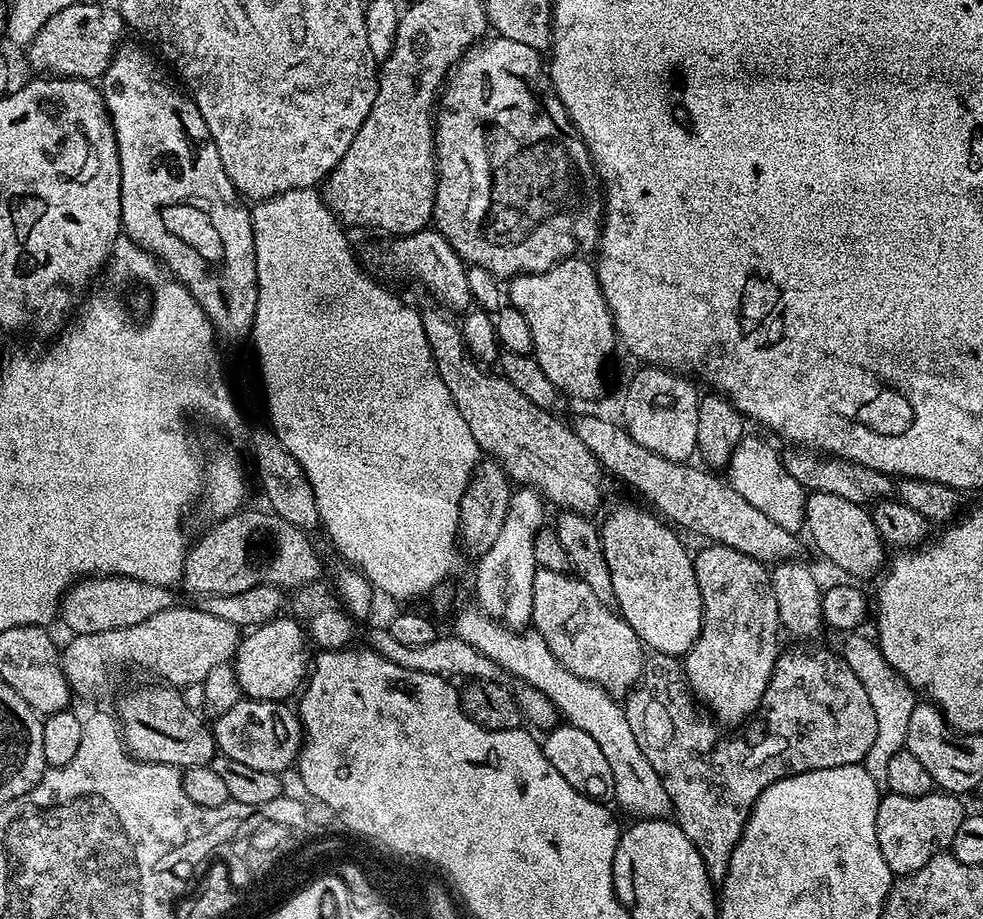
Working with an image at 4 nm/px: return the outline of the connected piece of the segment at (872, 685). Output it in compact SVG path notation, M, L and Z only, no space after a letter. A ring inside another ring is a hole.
M854 632L847 635L842 655L844 660L866 686L866 694L870 697L871 706L875 710L877 719L877 733L874 744L867 751L867 757L863 760L864 769L874 779L874 784L878 786L880 793L888 792L889 782L887 781L887 763L895 753L904 747L906 740L907 727L910 726L910 715L916 697L915 691L911 684L905 679L900 672L894 670L881 654L879 645L862 635L862 632Z

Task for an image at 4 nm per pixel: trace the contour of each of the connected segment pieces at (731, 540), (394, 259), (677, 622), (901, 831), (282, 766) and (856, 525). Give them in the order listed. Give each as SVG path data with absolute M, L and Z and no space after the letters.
M580 416L576 421L571 421L570 427L582 442L582 446L586 446L586 450L590 450L590 454L594 454L594 458L600 463L601 469L605 473L613 472L614 475L621 476L634 491L641 492L653 504L651 507L665 521L671 522L677 529L689 528L690 531L705 536L705 541L730 546L750 558L759 560L765 566L792 562L799 557L796 555L800 552L799 539L801 537L790 530L782 530L782 526L778 526L778 522L773 522L772 519L766 518L766 514L762 514L762 510L750 506L750 502L746 502L746 498L742 498L742 494L734 491L731 484L725 482L721 477L720 481L718 477L711 476L710 473L703 472L700 468L691 468L691 463L668 461L666 458L652 453L644 446L640 446L638 442L634 442L615 419L612 421L603 420L600 416Z
M425 230L415 232L409 236L392 238L387 241L389 244L368 244L362 252L362 264L369 273L393 272L396 276L409 276L412 280L417 280L430 295L433 296L435 303L441 309L451 310L453 313L460 314L472 304L470 285L466 283L468 268L464 260L446 242L444 235L435 230Z
M640 508L614 509L599 525L600 541L604 543L606 566L610 566L614 582L615 607L624 621L651 651L653 648L664 656L680 658L700 636L704 599L698 590L690 552L688 556L677 533L659 515L648 512Z
M943 790L927 792L925 796L906 798L905 796L881 795L876 815L878 850L886 858L886 866L897 877L908 876L922 870L930 858L951 849L954 833L962 826L966 809L960 805L961 797Z
M241 698L237 704L230 706L230 710L226 710L226 714L215 717L211 725L217 749L223 755L234 758L234 762L243 762L254 770L284 774L291 764L293 767L297 763L302 743L300 717L288 706L278 700Z
M813 492L807 497L804 505L804 518L806 532L812 535L817 550L834 567L841 568L852 576L874 575L873 577L885 567L886 548L881 541L880 531L872 520L872 513L865 505L846 502L846 498L838 498L838 494Z

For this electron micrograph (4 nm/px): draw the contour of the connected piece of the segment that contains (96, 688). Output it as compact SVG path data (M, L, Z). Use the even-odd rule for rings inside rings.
M173 606L129 628L81 632L71 639L60 652L60 668L68 687L79 697L98 695L107 684L115 682L120 668L132 663L141 664L146 671L156 675L153 677L169 686L199 686L214 666L227 664L233 659L242 632L226 622L226 618L214 618L214 614L203 612L199 606Z

